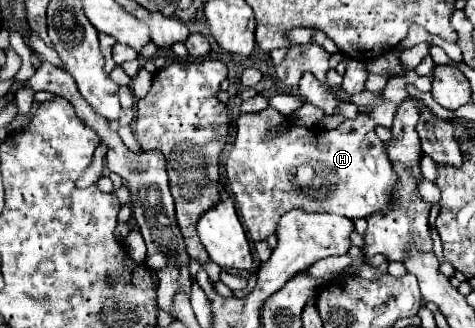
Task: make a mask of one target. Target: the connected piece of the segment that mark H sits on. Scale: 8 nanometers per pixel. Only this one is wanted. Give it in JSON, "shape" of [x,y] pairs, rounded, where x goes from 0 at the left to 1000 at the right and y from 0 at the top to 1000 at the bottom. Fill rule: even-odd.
{"shape":[[[872,213],[821,238],[806,277],[811,311],[781,354],[756,348],[747,366],[726,366],[705,396],[676,384],[638,390],[600,378],[604,360],[579,329],[549,341],[507,341],[499,360],[499,421],[474,488],[482,573],[495,591],[512,677],[528,732],[558,732],[583,707],[587,665],[608,640],[634,634],[651,652],[693,646],[731,665],[764,665],[823,634],[823,598],[836,561],[836,530],[815,476],[811,433],[789,409],[789,384],[825,384],[838,314],[861,290],[855,262],[880,256],[880,274],[907,274],[909,232],[882,232]],[[634,506],[655,506],[676,561],[629,561],[621,524]]]}

